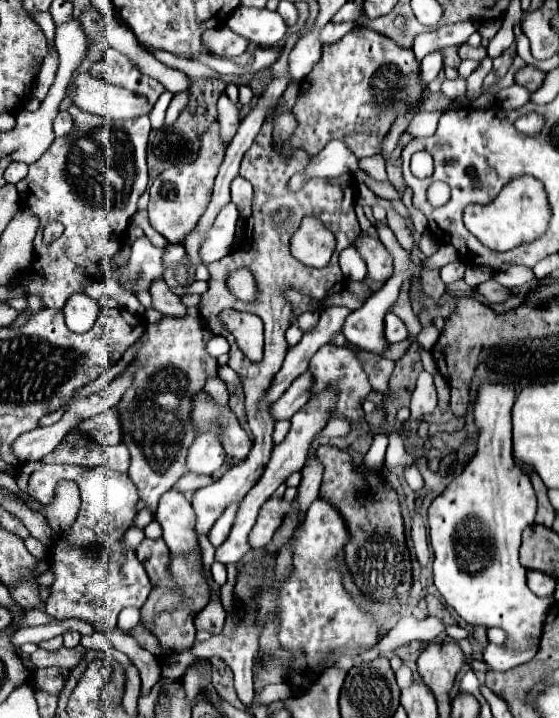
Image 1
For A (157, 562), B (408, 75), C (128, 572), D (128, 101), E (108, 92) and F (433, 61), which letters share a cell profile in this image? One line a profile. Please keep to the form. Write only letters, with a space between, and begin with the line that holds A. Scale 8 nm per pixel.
A
B
C
D E
F

